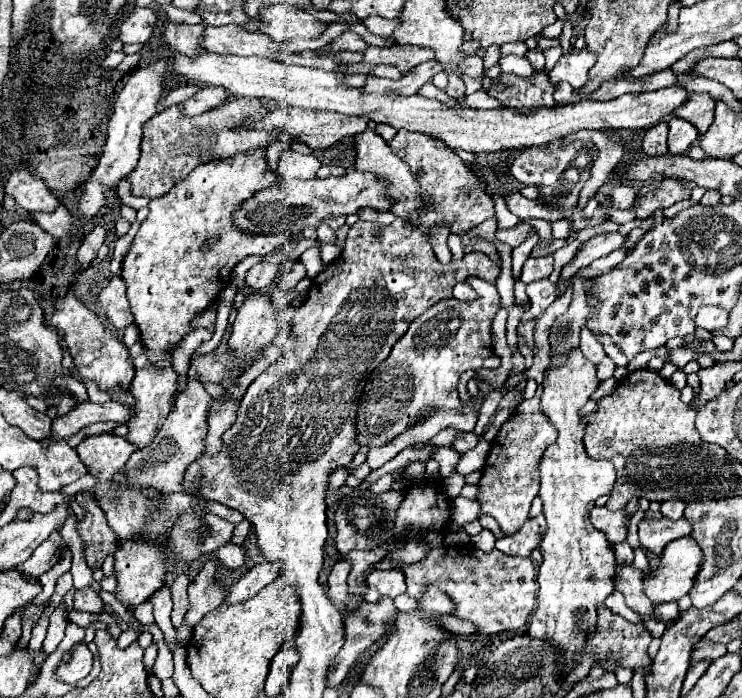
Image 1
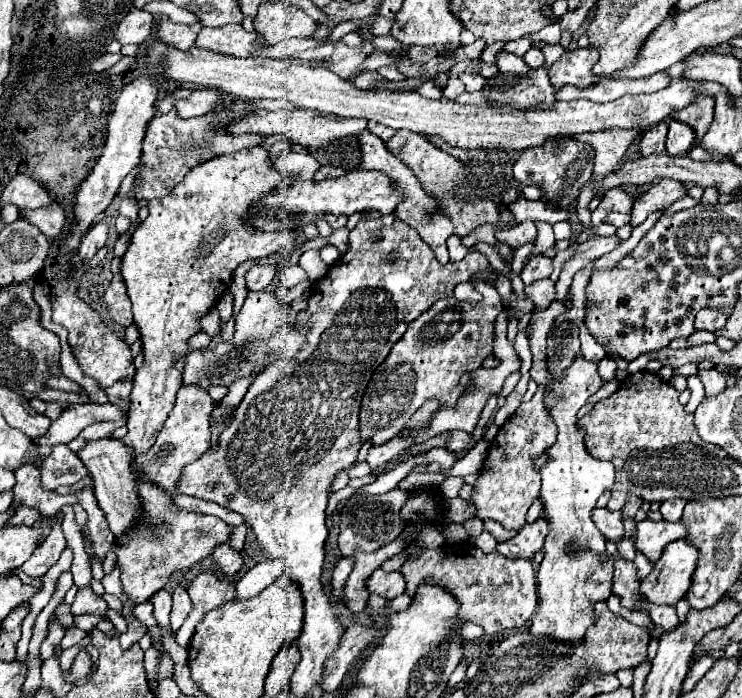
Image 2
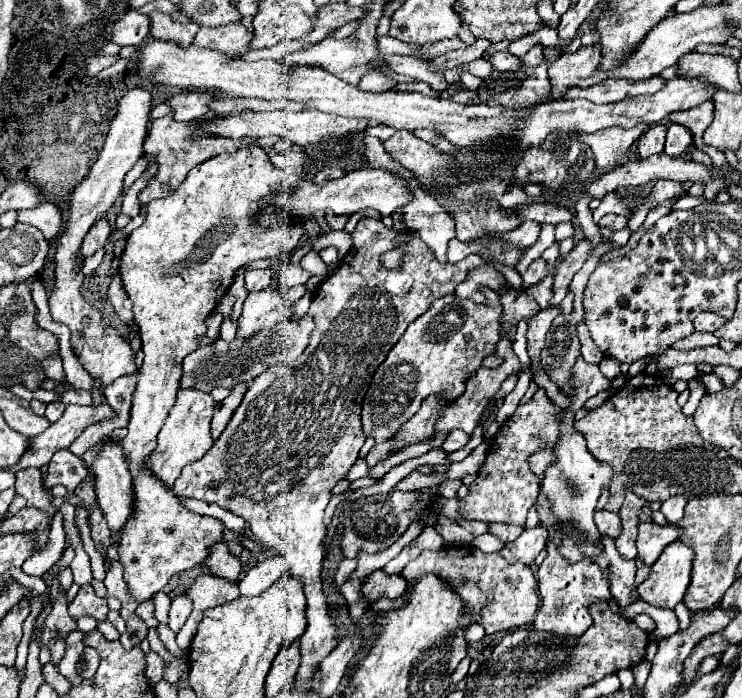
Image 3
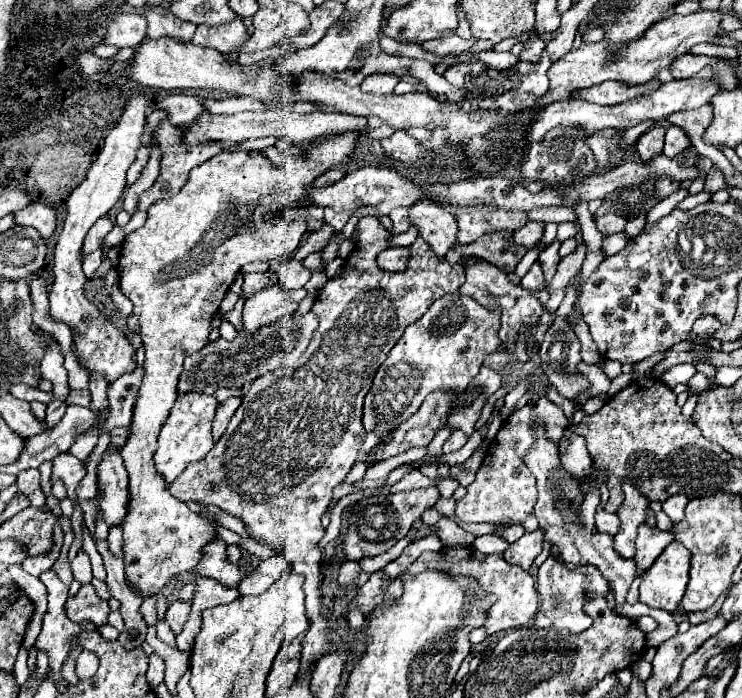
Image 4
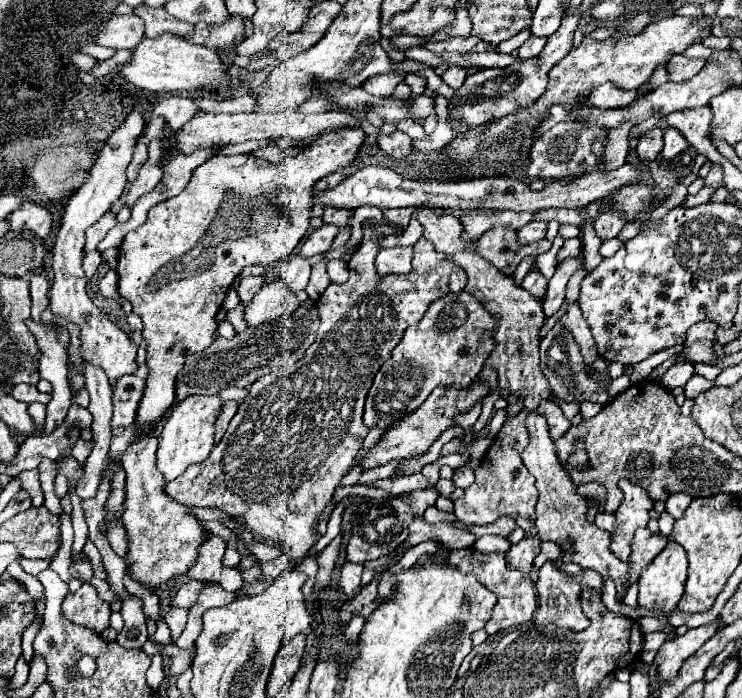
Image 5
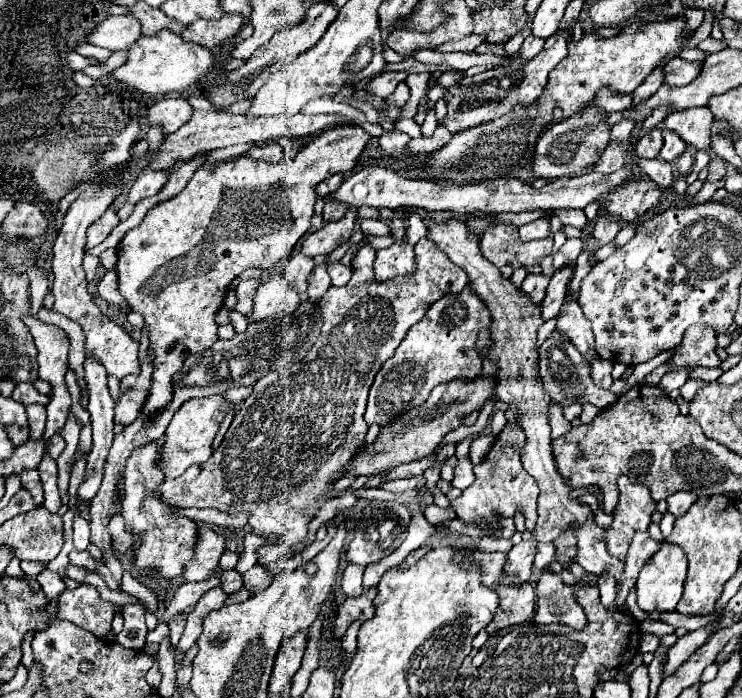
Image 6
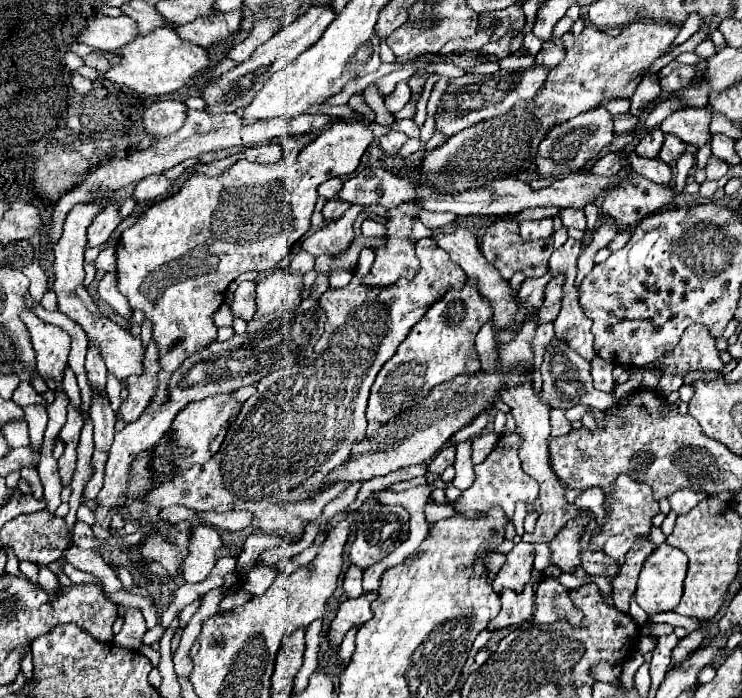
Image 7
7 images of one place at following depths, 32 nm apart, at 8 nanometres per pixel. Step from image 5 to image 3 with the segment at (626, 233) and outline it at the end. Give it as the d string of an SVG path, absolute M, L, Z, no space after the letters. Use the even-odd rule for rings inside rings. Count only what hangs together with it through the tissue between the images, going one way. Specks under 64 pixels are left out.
M658 180L652 189L652 192L642 200L642 202L634 208L630 214L630 222L628 228L634 232L646 218L646 214L654 208L658 208L660 204L668 202L668 200L676 200L678 196L682 196L684 188L682 184L676 184L672 180Z

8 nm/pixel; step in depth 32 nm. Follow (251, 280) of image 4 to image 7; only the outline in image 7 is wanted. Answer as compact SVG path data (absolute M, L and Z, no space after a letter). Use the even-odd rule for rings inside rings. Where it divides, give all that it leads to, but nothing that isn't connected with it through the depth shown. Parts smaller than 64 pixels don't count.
M242 282L234 292L232 312L242 316L244 320L252 320L254 310L256 310L254 298L256 298L256 282Z

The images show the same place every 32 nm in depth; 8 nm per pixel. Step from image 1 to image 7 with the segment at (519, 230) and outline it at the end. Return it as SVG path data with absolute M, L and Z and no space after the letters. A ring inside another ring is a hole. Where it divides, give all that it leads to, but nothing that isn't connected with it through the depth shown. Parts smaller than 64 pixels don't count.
M552 218L542 220L530 220L520 224L520 236L522 240L538 240L538 238L550 238L554 234L552 230Z

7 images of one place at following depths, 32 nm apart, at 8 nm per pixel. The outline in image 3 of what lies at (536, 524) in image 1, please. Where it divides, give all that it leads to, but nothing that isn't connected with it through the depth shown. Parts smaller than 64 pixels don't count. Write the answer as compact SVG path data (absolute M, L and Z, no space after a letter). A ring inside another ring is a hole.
M538 524L534 528L524 528L522 536L516 538L516 542L508 542L500 554L508 560L508 562L514 562L514 560L522 560L522 562L528 562L532 564L534 558L540 554L540 550L544 548L546 544L546 538L548 538L548 528Z

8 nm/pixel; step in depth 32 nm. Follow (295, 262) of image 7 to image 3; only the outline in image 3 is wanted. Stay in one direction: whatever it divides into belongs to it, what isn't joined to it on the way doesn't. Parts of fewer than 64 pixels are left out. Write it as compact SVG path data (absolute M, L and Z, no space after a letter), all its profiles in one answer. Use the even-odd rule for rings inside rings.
M294 262L283 264L279 268L278 274L280 274L279 283L288 286L288 288L298 286L298 284L304 284L310 278L310 274L306 270L302 270L300 264L294 264Z

